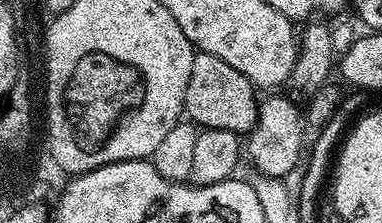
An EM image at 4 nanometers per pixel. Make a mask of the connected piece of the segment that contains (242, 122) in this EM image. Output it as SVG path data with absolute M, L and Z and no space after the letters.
M196 51L193 58L193 70L189 74L189 86L185 90L183 111L186 119L200 129L217 128L240 134L250 133L258 120L261 103L255 85L241 74L241 70L233 70L229 62L221 62L208 52Z

